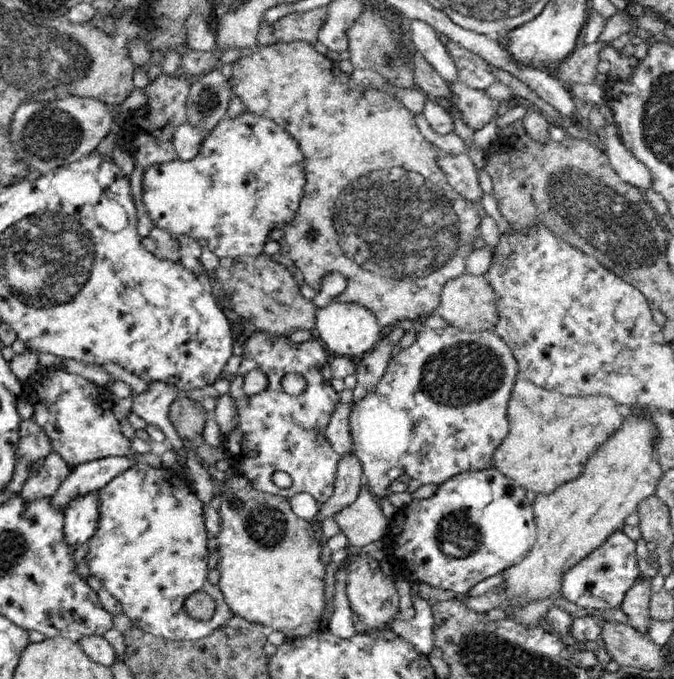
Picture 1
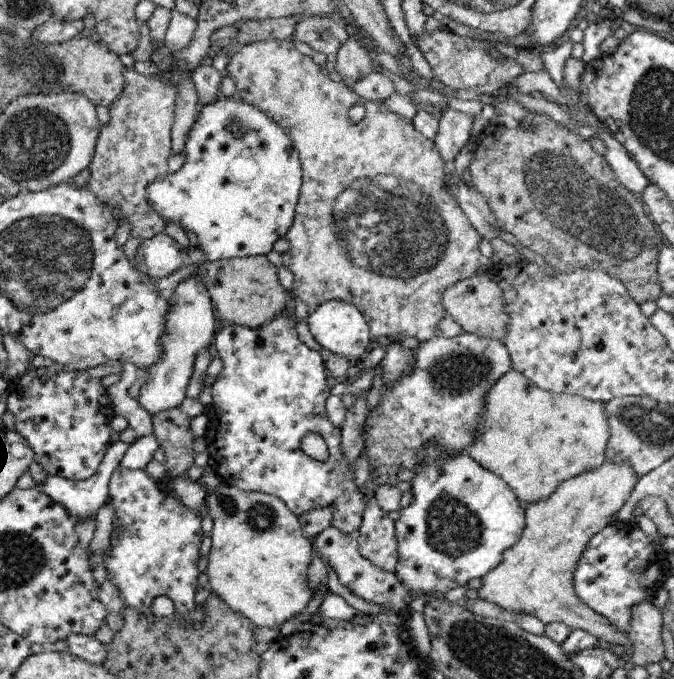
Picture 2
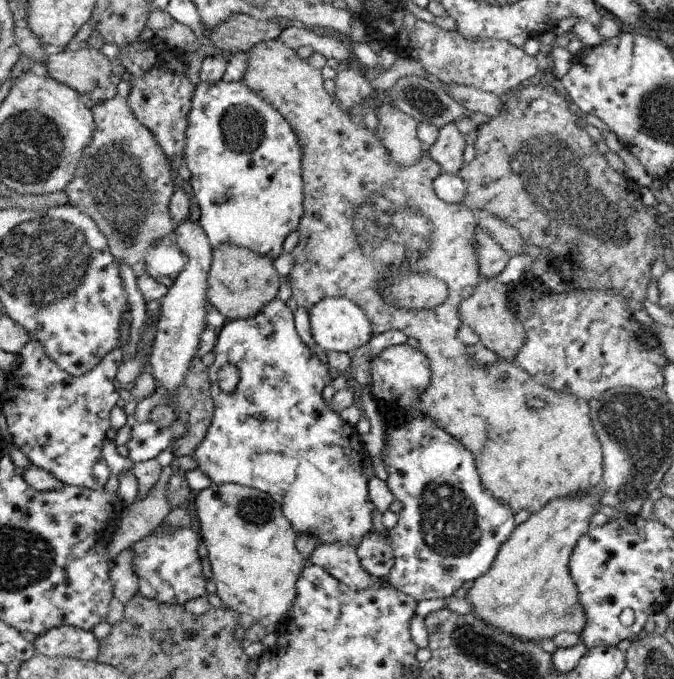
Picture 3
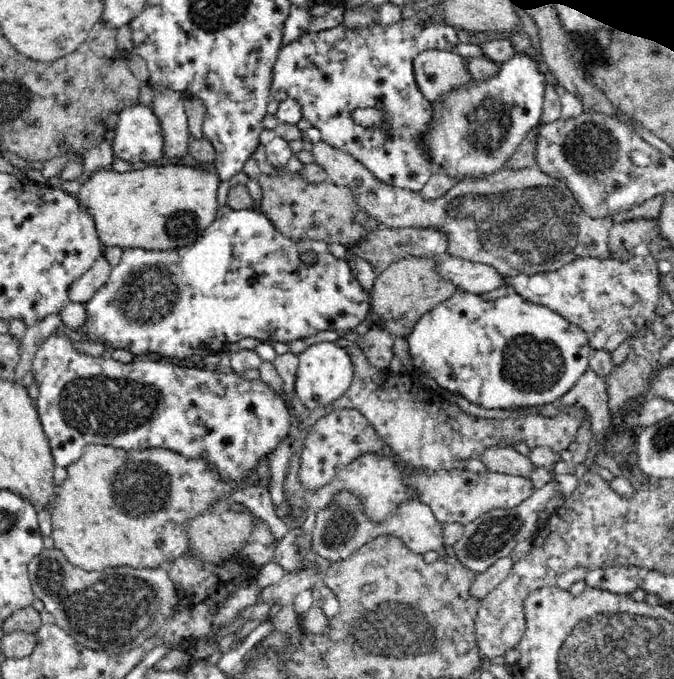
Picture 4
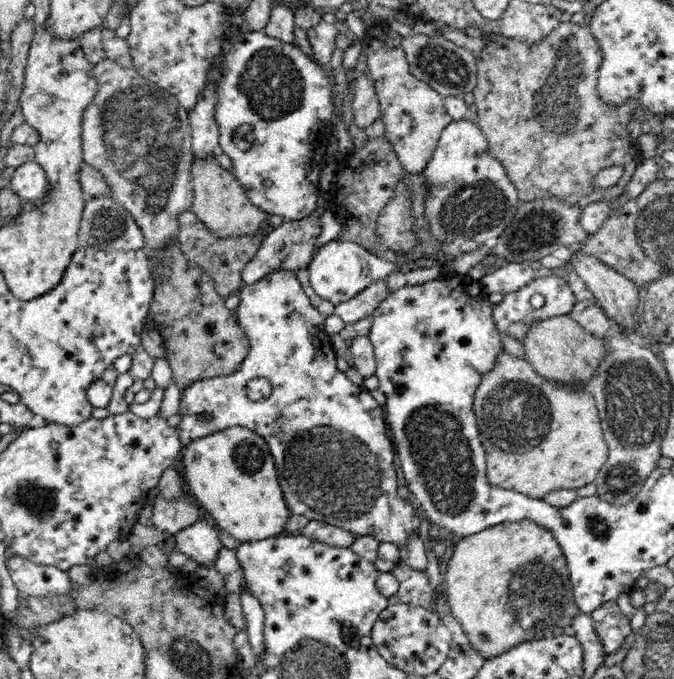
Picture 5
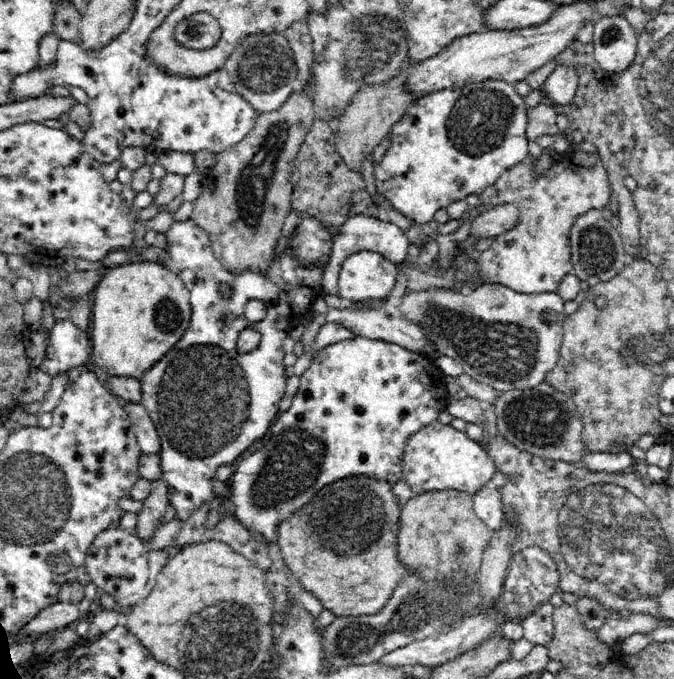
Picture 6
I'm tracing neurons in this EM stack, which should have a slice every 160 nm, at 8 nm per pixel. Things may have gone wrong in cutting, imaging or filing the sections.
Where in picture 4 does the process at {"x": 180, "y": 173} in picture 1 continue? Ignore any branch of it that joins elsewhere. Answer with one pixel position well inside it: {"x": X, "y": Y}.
{"x": 510, "y": 353}

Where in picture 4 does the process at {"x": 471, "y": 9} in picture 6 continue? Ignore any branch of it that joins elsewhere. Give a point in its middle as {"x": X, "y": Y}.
{"x": 609, "y": 300}

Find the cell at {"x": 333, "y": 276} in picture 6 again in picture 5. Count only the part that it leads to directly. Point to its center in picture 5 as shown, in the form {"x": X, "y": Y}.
{"x": 289, "y": 247}

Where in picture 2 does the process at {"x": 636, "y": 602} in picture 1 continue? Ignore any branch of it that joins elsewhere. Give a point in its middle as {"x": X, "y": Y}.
{"x": 646, "y": 632}

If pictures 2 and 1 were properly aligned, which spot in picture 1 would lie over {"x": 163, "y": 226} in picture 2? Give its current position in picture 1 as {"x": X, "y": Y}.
{"x": 174, "y": 223}

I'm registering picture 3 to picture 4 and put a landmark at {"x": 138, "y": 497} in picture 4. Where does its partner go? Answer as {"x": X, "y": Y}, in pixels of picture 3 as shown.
{"x": 517, "y": 446}

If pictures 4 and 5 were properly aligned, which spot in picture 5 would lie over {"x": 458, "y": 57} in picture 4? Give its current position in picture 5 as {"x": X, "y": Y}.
{"x": 2, "y": 257}

